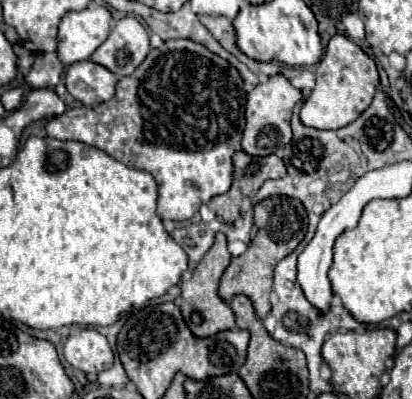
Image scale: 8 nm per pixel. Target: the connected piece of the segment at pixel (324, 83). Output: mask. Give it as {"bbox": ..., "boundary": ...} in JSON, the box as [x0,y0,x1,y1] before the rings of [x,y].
{"bbox":[300,33,378,129],"boundary":[[[338,33],[328,41],[322,61],[316,65],[316,85],[300,109],[300,119],[304,125],[314,129],[346,127],[372,103],[378,83],[376,63],[352,39]]]}

